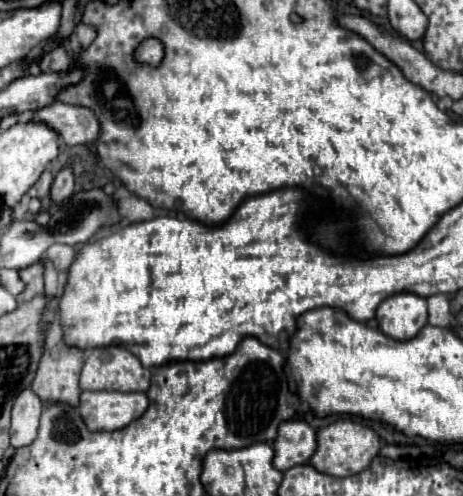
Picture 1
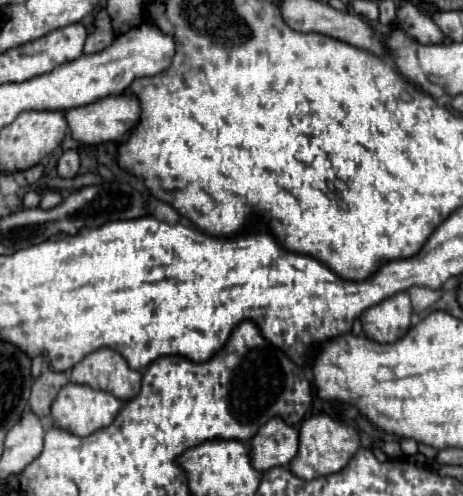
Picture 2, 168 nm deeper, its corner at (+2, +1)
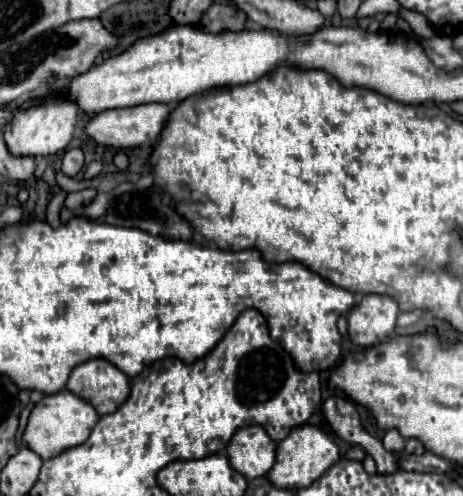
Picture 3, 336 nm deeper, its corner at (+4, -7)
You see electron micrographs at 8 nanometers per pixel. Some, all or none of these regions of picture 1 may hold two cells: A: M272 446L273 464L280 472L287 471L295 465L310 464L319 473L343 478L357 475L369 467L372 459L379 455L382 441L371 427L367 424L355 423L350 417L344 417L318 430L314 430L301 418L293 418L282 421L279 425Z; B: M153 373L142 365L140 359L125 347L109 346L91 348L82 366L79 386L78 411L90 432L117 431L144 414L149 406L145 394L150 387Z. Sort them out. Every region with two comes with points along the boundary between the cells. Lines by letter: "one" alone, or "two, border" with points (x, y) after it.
A: two, border (316, 430), (315, 449), (307, 460), (308, 463)
B: two, border (81, 391), (106, 389), (144, 393)

